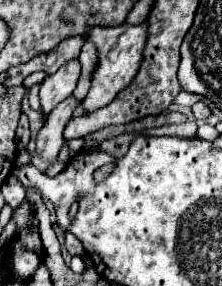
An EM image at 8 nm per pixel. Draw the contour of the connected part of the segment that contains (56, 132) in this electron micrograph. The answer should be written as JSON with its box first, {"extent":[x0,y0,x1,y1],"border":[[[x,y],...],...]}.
{"extent":[36,96,78,160],"border":[[[74,96],[66,98],[64,102],[60,102],[50,114],[46,124],[42,126],[42,130],[36,136],[36,154],[42,160],[54,160],[64,144],[64,126],[68,124],[68,120],[74,114],[74,108],[78,106],[78,100],[74,100]]]}

